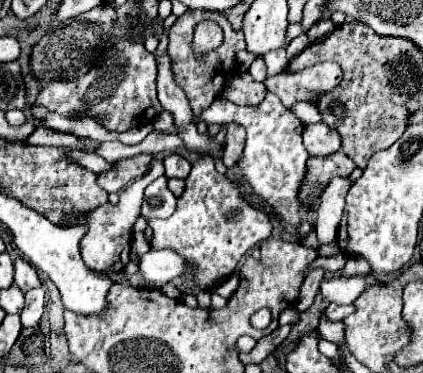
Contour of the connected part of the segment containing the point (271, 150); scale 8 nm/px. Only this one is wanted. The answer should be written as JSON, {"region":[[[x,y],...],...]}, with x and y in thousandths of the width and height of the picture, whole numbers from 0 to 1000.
{"region":[[[634,247],[624,273],[610,284],[558,284],[534,263],[511,263],[501,284],[482,295],[468,316],[487,332],[496,332],[496,322],[515,332],[558,327],[582,343],[582,391],[558,440],[572,461],[572,477],[596,499],[600,520],[648,563],[652,579],[662,579],[686,606],[709,606],[714,547],[704,515],[723,472],[728,429],[728,408],[714,386],[719,332],[657,268],[657,257]]]}

